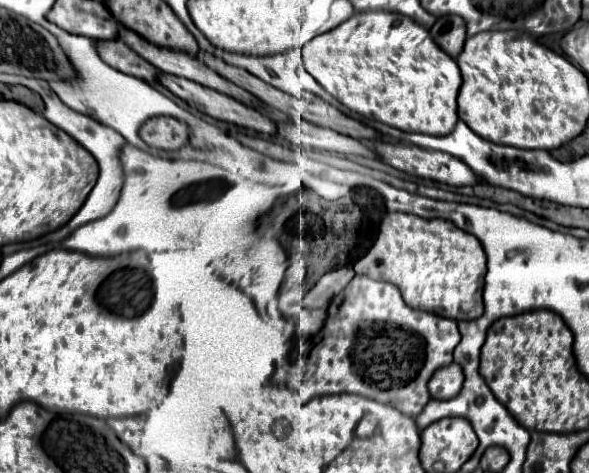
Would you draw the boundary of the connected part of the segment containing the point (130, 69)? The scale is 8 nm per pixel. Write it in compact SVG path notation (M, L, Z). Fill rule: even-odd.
M96 39L96 51L100 51L100 57L110 67L116 67L118 71L144 79L148 83L156 83L158 69L154 65L150 65L148 61L144 61L140 55L136 55L124 41L108 39L108 43L100 43Z

